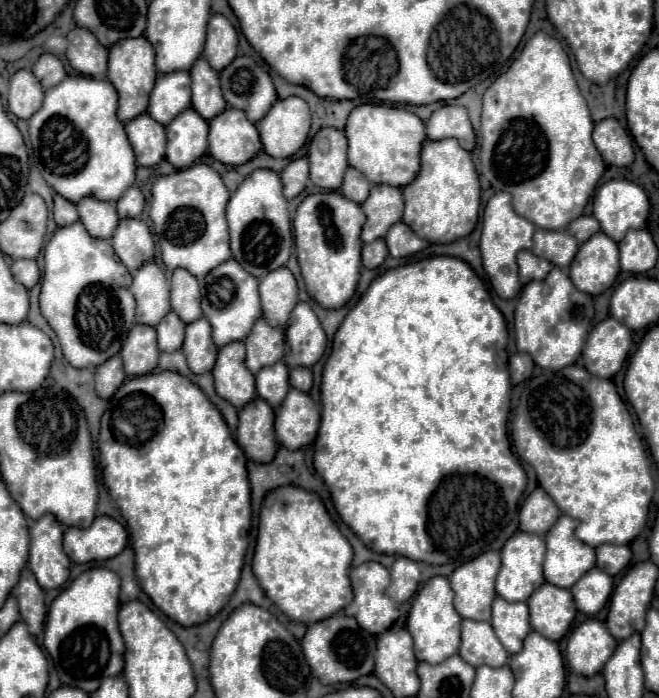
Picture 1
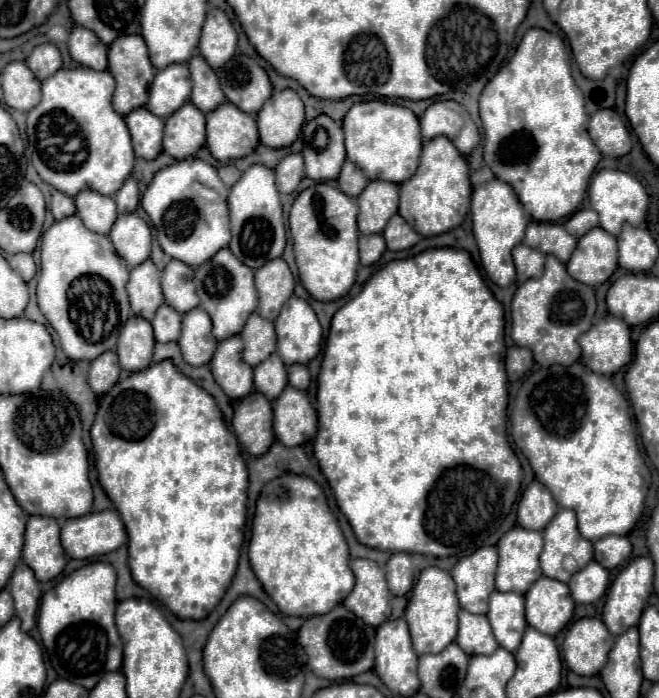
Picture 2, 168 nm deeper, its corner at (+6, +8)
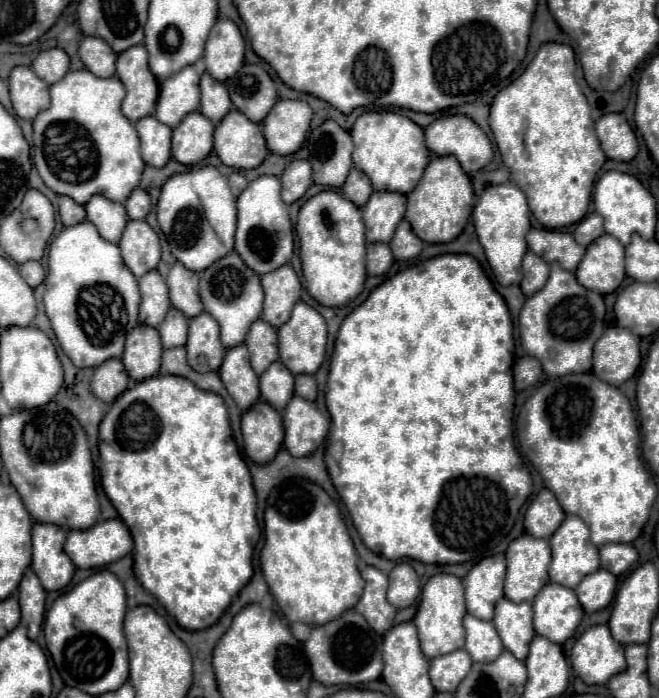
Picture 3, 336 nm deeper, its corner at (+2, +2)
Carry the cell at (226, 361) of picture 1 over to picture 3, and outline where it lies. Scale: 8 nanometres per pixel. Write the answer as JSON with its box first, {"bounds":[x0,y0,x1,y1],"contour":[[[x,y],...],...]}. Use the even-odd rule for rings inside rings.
{"bounds":[219,345,259,411],"contour":[[[245,345],[227,349],[219,375],[229,395],[243,411],[247,411],[259,399],[259,377],[249,365],[249,349]]]}

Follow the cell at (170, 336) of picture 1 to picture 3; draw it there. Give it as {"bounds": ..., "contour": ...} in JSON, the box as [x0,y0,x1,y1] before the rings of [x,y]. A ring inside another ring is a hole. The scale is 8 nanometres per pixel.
{"bounds":[157,309,189,349],"contour":[[[171,309],[165,317],[165,321],[157,327],[161,333],[161,341],[165,349],[171,347],[181,347],[187,341],[187,325],[189,319],[179,311],[179,309]]]}

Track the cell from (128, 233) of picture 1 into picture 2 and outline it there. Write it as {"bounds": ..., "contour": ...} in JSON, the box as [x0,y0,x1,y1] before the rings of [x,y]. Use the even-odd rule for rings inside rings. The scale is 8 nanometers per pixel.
{"bounds":[109,213,153,267],"contour":[[[137,213],[119,215],[109,231],[109,239],[129,267],[137,267],[137,263],[149,259],[153,241],[151,229]]]}

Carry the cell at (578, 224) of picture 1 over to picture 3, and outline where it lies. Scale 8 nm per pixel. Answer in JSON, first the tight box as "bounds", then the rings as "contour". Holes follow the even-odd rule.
{"bounds":[573,213,603,247],"contour":[[[591,213],[587,215],[573,231],[575,241],[583,247],[587,247],[589,243],[593,243],[597,237],[603,235],[603,217],[599,213]]]}

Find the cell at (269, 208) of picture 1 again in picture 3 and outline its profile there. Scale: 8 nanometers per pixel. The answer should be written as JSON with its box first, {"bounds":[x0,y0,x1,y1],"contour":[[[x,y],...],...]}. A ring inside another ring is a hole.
{"bounds":[235,175,293,273],"contour":[[[273,175],[257,177],[237,197],[237,233],[235,251],[241,255],[245,265],[255,273],[269,273],[291,261],[293,255],[293,227],[289,209],[281,201],[281,181]]]}

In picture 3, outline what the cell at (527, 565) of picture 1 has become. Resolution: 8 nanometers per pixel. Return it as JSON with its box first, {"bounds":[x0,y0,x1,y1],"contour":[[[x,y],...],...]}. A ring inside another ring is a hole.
{"bounds":[505,535,551,603],"contour":[[[521,535],[507,547],[507,577],[505,577],[505,597],[521,603],[531,603],[539,589],[549,583],[549,563],[551,547],[547,539],[537,539],[533,535]]]}

